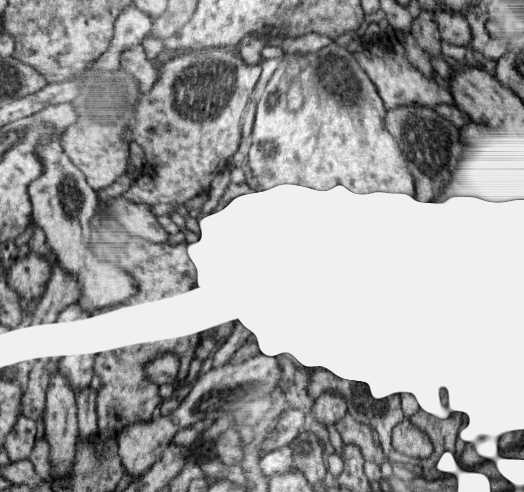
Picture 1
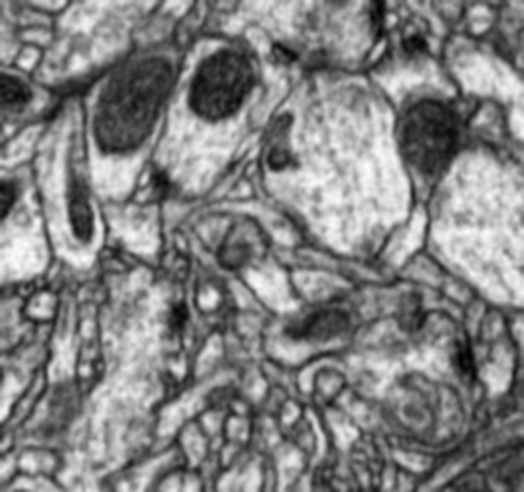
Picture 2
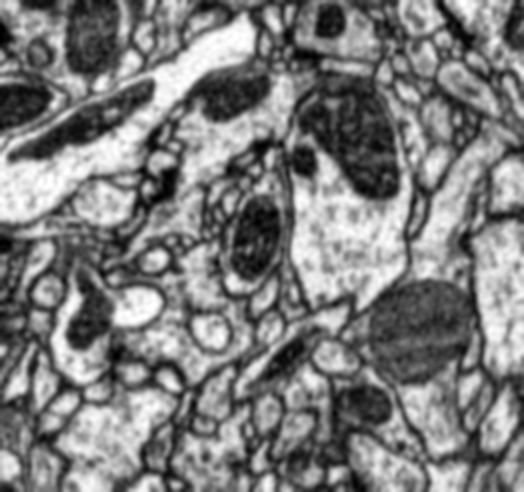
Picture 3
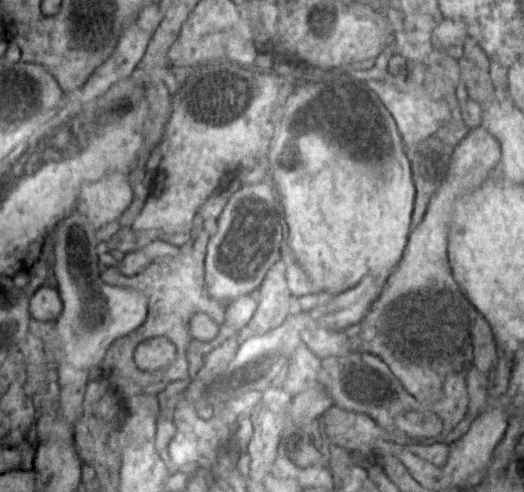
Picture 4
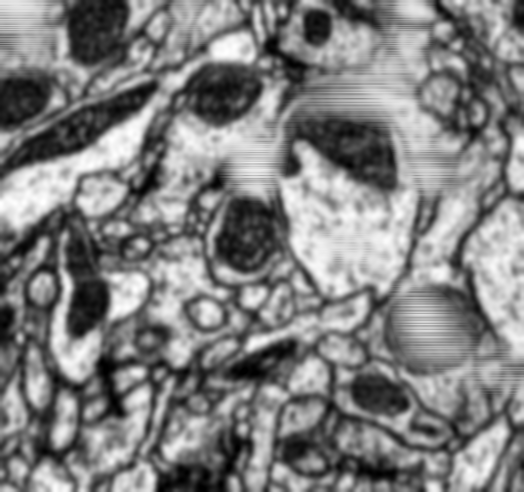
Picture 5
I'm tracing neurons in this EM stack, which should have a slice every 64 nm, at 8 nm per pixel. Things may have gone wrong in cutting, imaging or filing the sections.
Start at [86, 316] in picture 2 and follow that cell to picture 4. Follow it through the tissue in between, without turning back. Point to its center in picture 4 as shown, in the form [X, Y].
[72, 383]

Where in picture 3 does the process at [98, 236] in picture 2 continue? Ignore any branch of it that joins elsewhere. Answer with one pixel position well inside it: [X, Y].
[79, 347]

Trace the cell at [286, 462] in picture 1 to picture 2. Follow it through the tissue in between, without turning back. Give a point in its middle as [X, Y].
[268, 426]

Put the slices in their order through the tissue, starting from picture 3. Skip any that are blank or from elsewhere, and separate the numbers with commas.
3, 5, 4, 1, 2

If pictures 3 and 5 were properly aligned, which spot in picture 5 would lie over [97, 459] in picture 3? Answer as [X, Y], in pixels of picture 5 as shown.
[94, 479]

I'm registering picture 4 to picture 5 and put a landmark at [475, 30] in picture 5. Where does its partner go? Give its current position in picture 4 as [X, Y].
[473, 37]

